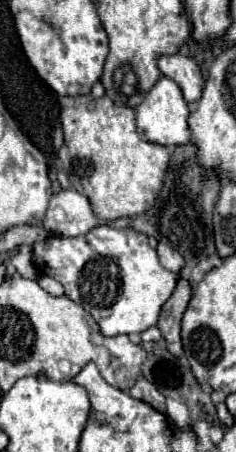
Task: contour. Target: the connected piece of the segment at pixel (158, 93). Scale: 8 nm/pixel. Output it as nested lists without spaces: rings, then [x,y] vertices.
[[[160,77],[158,83],[146,93],[144,101],[136,107],[136,123],[138,123],[138,133],[150,141],[150,143],[158,143],[164,147],[178,147],[178,145],[186,145],[190,143],[190,129],[188,129],[188,103],[184,101],[180,87],[168,79],[168,77]]]

